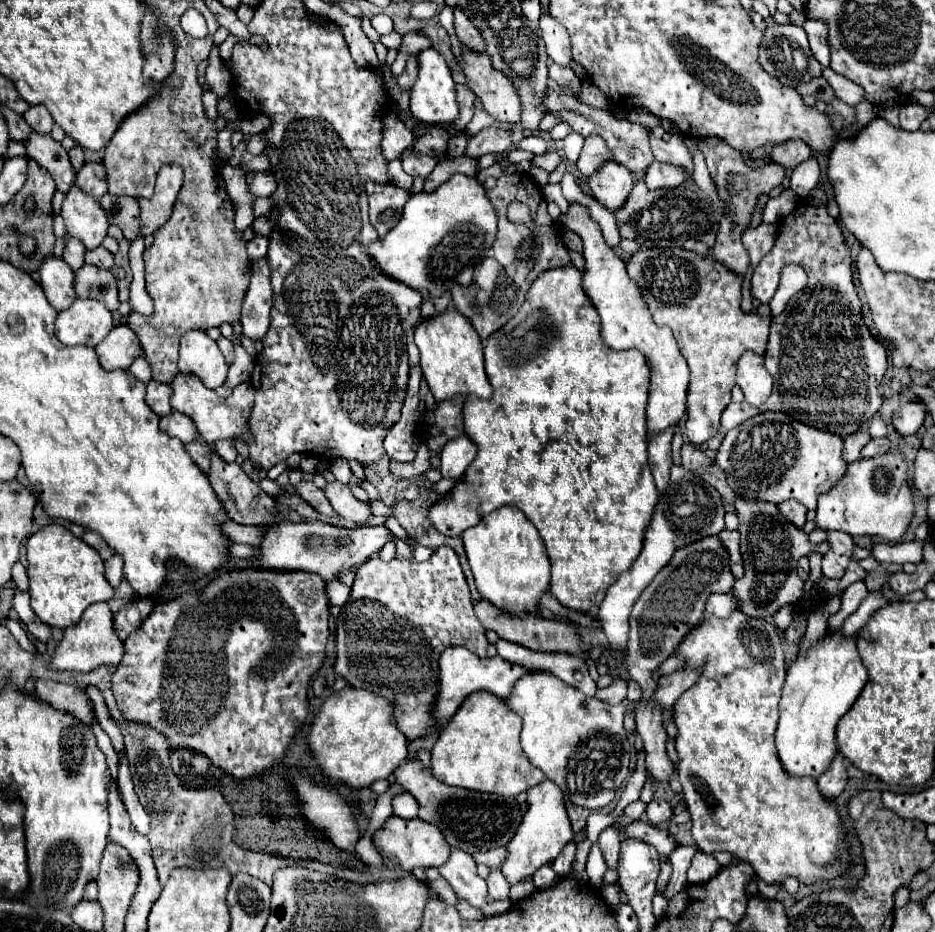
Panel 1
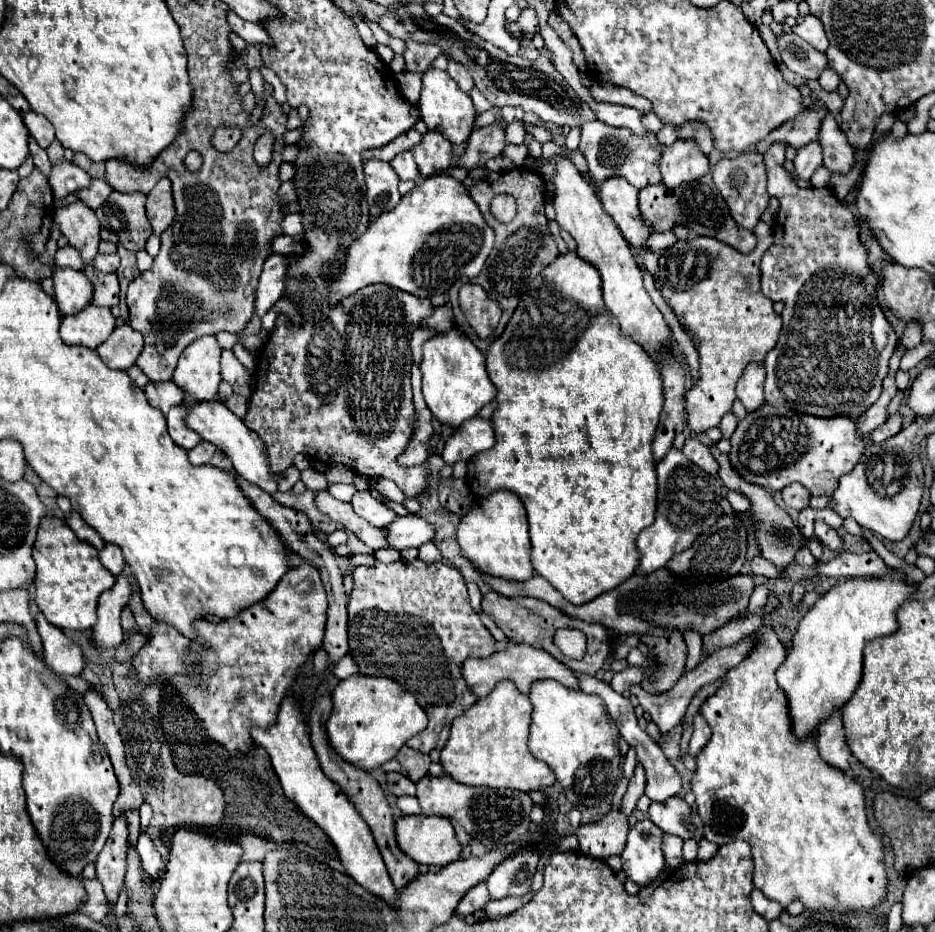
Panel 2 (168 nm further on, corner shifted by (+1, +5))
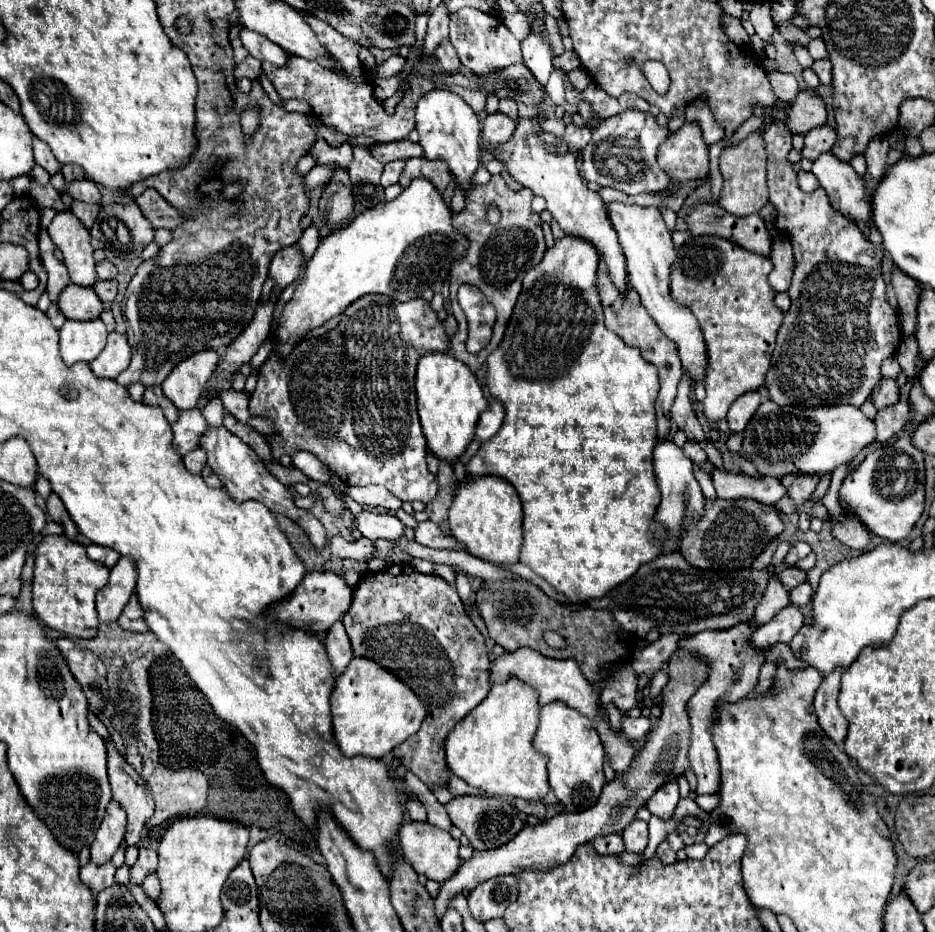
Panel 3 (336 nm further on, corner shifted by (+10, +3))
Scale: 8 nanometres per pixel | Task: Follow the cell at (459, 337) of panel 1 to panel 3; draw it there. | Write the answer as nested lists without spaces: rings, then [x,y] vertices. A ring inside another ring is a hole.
[[[432,352],[418,360],[416,400],[422,430],[428,440],[428,450],[448,462],[456,460],[472,442],[476,420],[480,412],[488,408],[488,402],[482,394],[482,386],[474,372],[448,352]]]

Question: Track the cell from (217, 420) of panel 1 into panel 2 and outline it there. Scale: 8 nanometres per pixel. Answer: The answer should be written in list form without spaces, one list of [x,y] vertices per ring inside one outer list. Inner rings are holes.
[[[219,400],[213,402],[191,402],[189,406],[185,406],[189,416],[187,416],[187,426],[193,428],[205,442],[215,444],[223,454],[229,456],[229,460],[233,462],[233,470],[247,482],[259,486],[261,490],[265,490],[267,494],[275,494],[277,492],[277,478],[273,478],[271,470],[269,470],[269,458],[267,458],[267,448],[263,444],[263,440],[249,430],[241,418],[237,418],[225,404],[221,404]]]

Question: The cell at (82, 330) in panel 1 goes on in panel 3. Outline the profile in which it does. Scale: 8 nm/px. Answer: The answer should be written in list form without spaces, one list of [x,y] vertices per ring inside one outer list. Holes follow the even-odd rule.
[[[100,318],[74,322],[66,320],[60,328],[60,354],[66,364],[92,362],[106,344],[108,330]]]

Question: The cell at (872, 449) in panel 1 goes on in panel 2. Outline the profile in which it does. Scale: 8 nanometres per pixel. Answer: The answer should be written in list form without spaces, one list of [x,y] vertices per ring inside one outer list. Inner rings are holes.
[[[897,412],[897,414],[891,414],[889,420],[887,420],[883,426],[879,426],[877,430],[873,430],[871,442],[877,444],[877,442],[883,442],[883,440],[899,434],[899,432],[901,432],[901,422],[903,422],[903,416],[901,416],[899,412]]]

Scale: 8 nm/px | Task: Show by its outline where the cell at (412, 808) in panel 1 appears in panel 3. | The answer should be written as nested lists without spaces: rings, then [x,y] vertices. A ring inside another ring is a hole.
[[[410,800],[406,804],[406,812],[408,812],[410,820],[426,820],[426,808],[418,800]]]

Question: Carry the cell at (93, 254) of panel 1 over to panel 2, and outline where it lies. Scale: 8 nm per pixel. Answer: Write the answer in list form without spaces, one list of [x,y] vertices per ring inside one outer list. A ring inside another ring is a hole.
[[[97,254],[93,266],[99,270],[99,272],[117,272],[119,268],[119,254]]]

